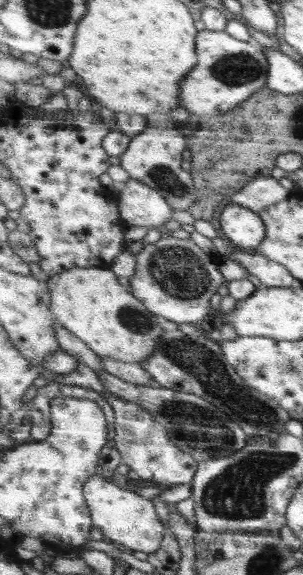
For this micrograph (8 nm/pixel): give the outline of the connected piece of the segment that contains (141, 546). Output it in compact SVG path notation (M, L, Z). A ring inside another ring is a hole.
M106 474L90 478L86 483L85 494L90 509L93 511L93 523L109 537L113 543L121 543L132 551L143 551L147 554L158 552L165 541L167 525L158 515L156 503L145 499L138 492L126 490L112 482Z

